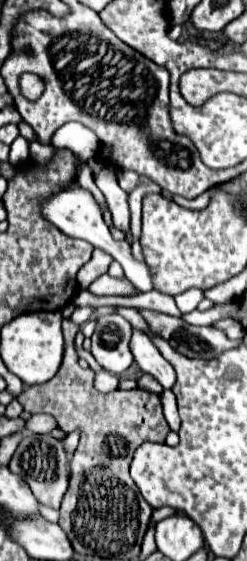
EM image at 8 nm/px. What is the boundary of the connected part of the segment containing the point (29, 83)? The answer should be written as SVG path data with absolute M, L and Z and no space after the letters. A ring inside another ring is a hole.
M24 73L20 75L20 89L22 89L20 95L28 97L30 101L36 101L44 91L44 81L34 73Z

